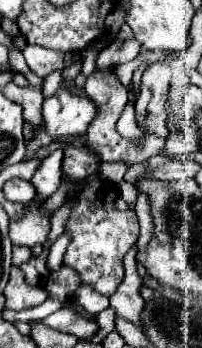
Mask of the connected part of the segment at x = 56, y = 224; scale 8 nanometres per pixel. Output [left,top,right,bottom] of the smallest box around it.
[43,206,69,248]

